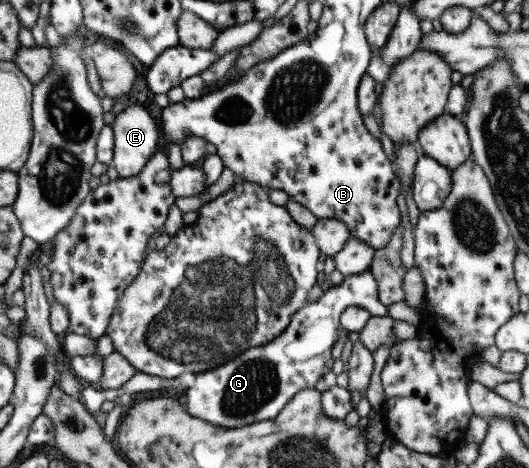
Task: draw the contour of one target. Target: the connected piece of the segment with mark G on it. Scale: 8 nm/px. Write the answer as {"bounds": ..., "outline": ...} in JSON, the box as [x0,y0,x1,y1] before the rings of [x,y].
{"bounds":[186,271,387,429],"outline":[[[371,271],[347,276],[340,285],[328,287],[320,299],[301,307],[286,331],[272,343],[248,348],[242,355],[228,363],[195,374],[195,384],[186,392],[186,408],[194,417],[230,429],[278,417],[298,392],[322,387],[324,375],[331,372],[334,367],[333,347],[341,338],[343,331],[341,316],[352,306],[368,309],[373,317],[387,316],[387,306],[378,301],[377,285]]]}

